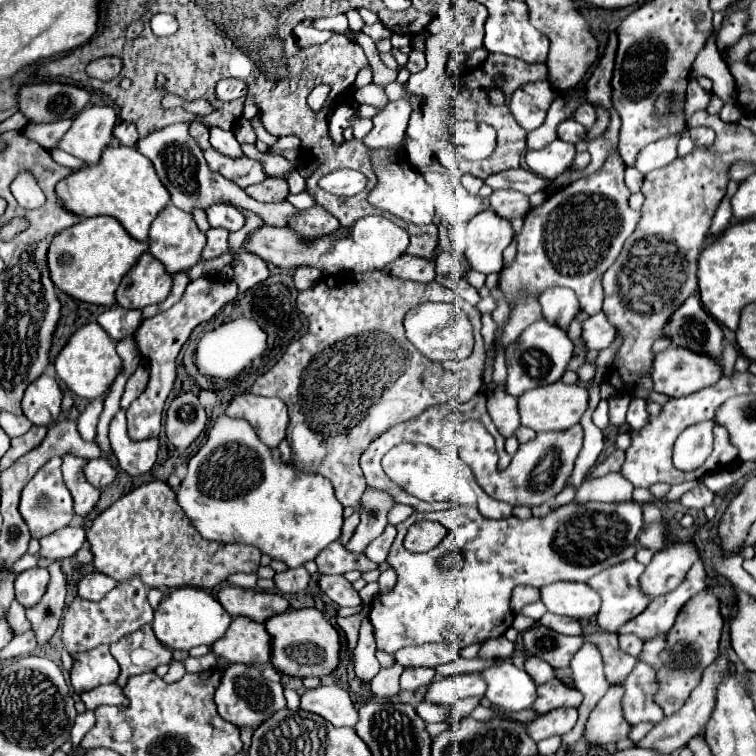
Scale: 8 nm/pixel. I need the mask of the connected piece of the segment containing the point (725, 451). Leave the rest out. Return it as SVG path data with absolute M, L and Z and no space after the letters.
M713 426L713 436L715 436L713 452L711 452L711 456L703 462L701 468L693 470L693 472L697 472L697 474L693 476L693 480L699 478L703 472L709 472L709 470L717 470L717 468L729 466L729 464L737 458L737 450L729 444L729 436L727 436L725 428L721 428L721 426Z

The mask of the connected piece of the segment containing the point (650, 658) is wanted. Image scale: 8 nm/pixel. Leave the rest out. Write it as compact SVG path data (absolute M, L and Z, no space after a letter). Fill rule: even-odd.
M667 634L665 636L655 636L655 640L643 642L643 650L639 654L639 660L647 662L655 670L659 670L659 652L665 648L665 644L667 644Z

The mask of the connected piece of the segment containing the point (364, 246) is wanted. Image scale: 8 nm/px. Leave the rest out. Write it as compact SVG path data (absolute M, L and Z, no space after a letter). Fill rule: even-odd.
M365 216L349 228L337 228L333 234L313 238L313 240L305 240L293 228L261 226L247 236L245 248L257 256L263 256L265 262L271 262L279 268L313 266L317 270L323 270L325 274L337 274L343 270L351 270L351 272L383 270L389 262L393 262L401 254L405 254L407 244L409 244L407 230L397 226L391 218Z

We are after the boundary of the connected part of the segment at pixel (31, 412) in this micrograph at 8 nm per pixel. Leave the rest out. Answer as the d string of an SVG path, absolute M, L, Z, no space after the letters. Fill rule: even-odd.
M43 374L25 390L21 408L35 426L49 426L61 416L61 398L59 382Z

